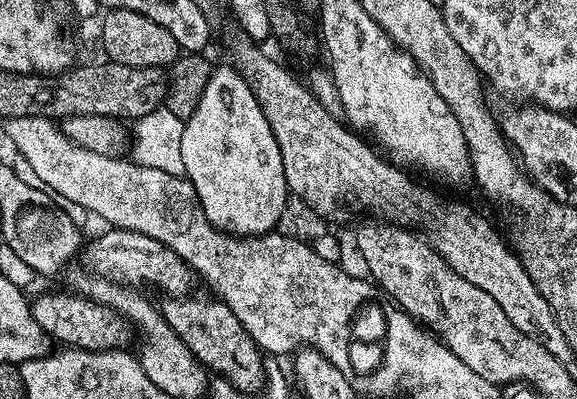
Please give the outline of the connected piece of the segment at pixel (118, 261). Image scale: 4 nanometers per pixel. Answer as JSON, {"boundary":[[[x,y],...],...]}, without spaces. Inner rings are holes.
{"boundary":[[[122,227],[105,229],[98,239],[84,244],[79,255],[80,262],[85,262],[93,270],[94,276],[112,279],[115,283],[124,283],[134,289],[154,287],[162,291],[165,297],[185,297],[190,294],[195,280],[195,272],[167,245],[155,241],[155,237],[147,237],[138,231],[128,231]]]}

